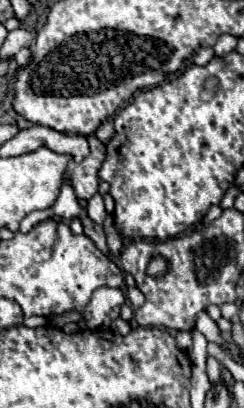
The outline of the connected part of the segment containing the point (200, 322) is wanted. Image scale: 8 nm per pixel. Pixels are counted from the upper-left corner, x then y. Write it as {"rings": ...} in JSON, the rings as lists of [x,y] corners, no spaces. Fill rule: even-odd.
{"rings":[[[208,313],[200,315],[200,319],[196,319],[196,327],[194,327],[194,329],[196,329],[196,331],[200,331],[200,333],[204,333],[204,337],[206,337],[208,341],[212,341],[212,343],[216,343],[216,345],[224,347],[222,333],[220,333],[220,329],[218,329],[216,321],[212,321],[212,319],[208,317]]]}

